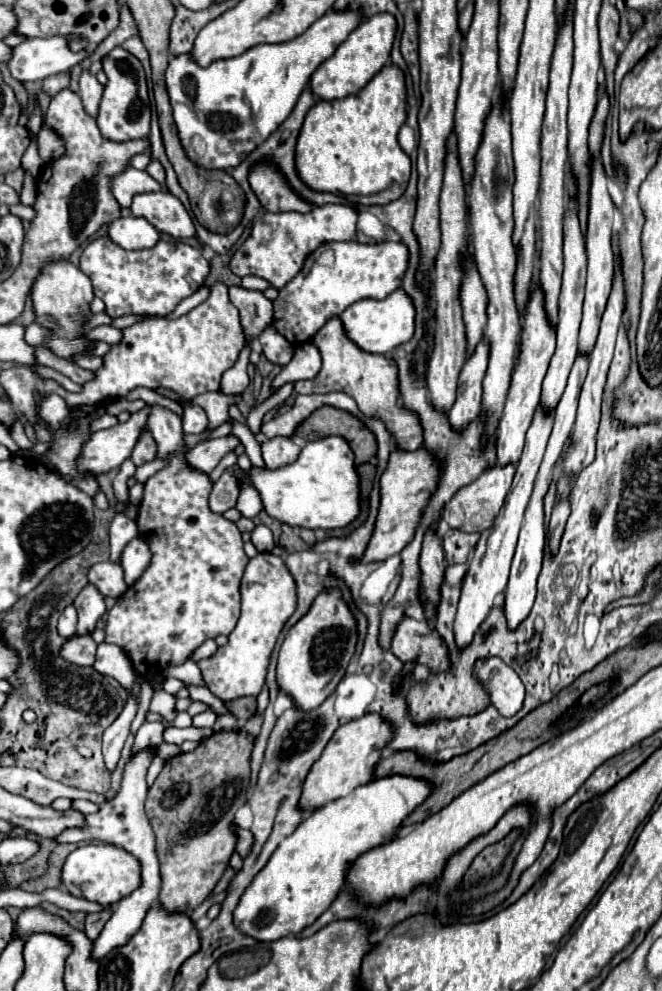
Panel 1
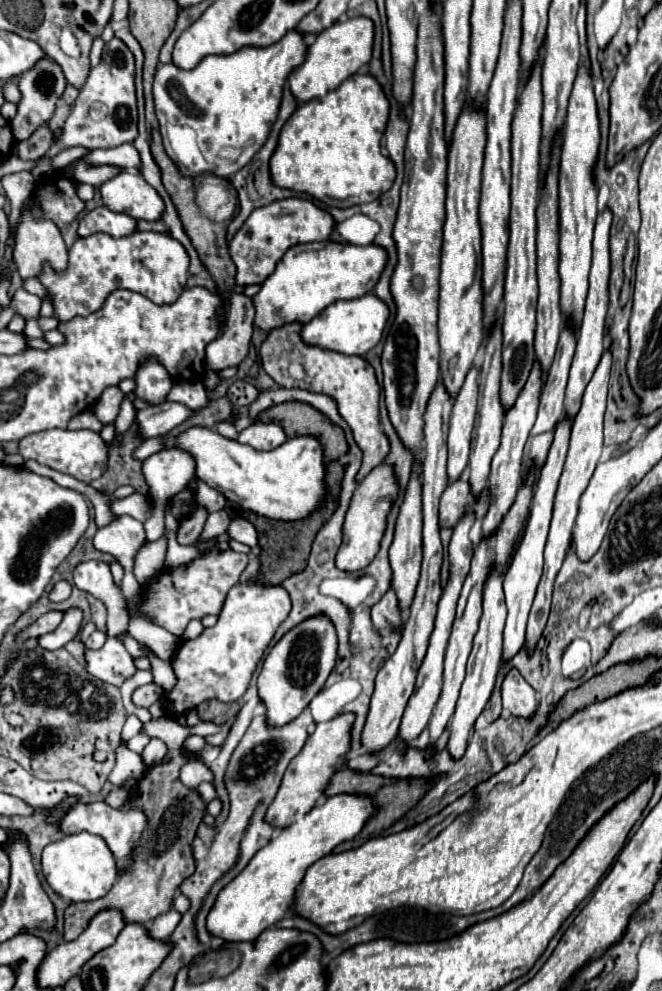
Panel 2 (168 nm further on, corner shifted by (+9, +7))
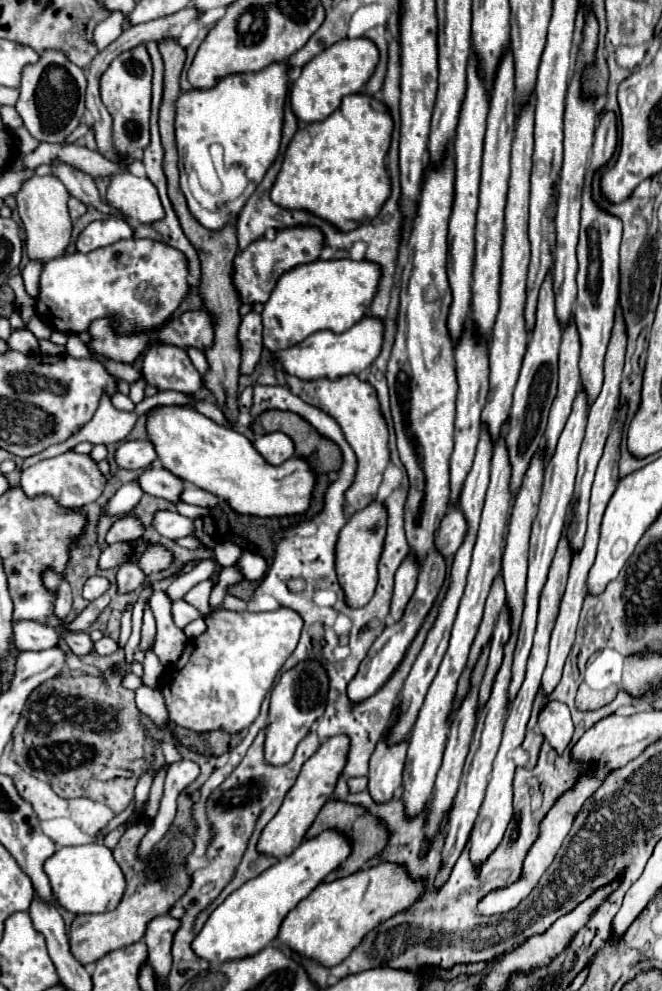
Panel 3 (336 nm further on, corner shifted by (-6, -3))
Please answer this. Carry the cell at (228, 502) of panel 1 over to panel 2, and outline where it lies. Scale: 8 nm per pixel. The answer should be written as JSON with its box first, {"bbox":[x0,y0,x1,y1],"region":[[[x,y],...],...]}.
{"bbox":[177,507,207,545],"region":[[[197,507],[195,515],[191,519],[187,519],[181,527],[179,527],[179,533],[177,533],[177,541],[179,545],[191,545],[199,533],[203,531],[203,523],[207,519],[207,511],[203,507]]]}

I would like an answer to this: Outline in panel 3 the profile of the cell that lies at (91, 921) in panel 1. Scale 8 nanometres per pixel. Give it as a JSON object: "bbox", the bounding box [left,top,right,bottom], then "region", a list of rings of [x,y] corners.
{"bbox":[70,819,194,965],"region":[[[140,819],[130,829],[126,829],[126,833],[122,835],[122,839],[114,849],[114,859],[124,871],[124,877],[128,883],[120,905],[108,913],[76,915],[70,927],[70,951],[82,965],[94,963],[100,957],[104,957],[104,953],[110,953],[114,949],[120,949],[144,939],[148,923],[154,917],[166,915],[172,909],[172,905],[188,891],[188,885],[192,883],[192,877],[184,863],[184,857],[188,857],[194,849],[192,837],[180,829],[168,831],[150,855],[138,857],[140,841],[148,833],[148,829],[150,829],[150,823],[146,819]]]}

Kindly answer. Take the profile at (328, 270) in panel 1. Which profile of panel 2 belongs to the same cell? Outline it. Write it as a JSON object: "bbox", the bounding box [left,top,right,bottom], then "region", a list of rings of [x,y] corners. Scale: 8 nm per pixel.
{"bbox":[253,243,385,331],"region":[[[305,243],[287,249],[275,271],[267,277],[261,291],[253,297],[255,325],[263,331],[283,327],[285,323],[309,323],[327,305],[335,301],[359,299],[373,291],[385,267],[385,251],[381,247],[349,245],[349,243]]]}

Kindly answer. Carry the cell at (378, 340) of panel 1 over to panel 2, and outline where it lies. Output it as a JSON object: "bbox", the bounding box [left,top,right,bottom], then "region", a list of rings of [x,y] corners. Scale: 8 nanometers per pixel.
{"bbox":[301,293,389,355],"region":[[[373,293],[363,295],[361,299],[353,299],[349,303],[333,303],[325,307],[313,321],[305,323],[301,329],[301,339],[307,345],[315,345],[319,349],[337,351],[343,355],[365,355],[369,349],[373,349],[387,325],[389,309],[381,299],[377,299]]]}

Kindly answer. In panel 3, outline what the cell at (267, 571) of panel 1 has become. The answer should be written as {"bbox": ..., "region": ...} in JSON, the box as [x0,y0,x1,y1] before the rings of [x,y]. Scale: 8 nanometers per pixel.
{"bbox":[160,607,304,733],"region":[[[280,607],[276,611],[262,611],[262,613],[250,613],[250,611],[212,613],[212,617],[206,621],[208,625],[206,633],[188,643],[188,651],[176,661],[176,665],[172,665],[170,669],[166,667],[160,691],[166,699],[170,721],[178,727],[186,727],[196,733],[214,731],[214,729],[238,733],[242,729],[248,729],[252,721],[258,717],[260,705],[268,689],[272,687],[278,671],[296,649],[302,623],[304,623],[302,617],[288,607]]]}

